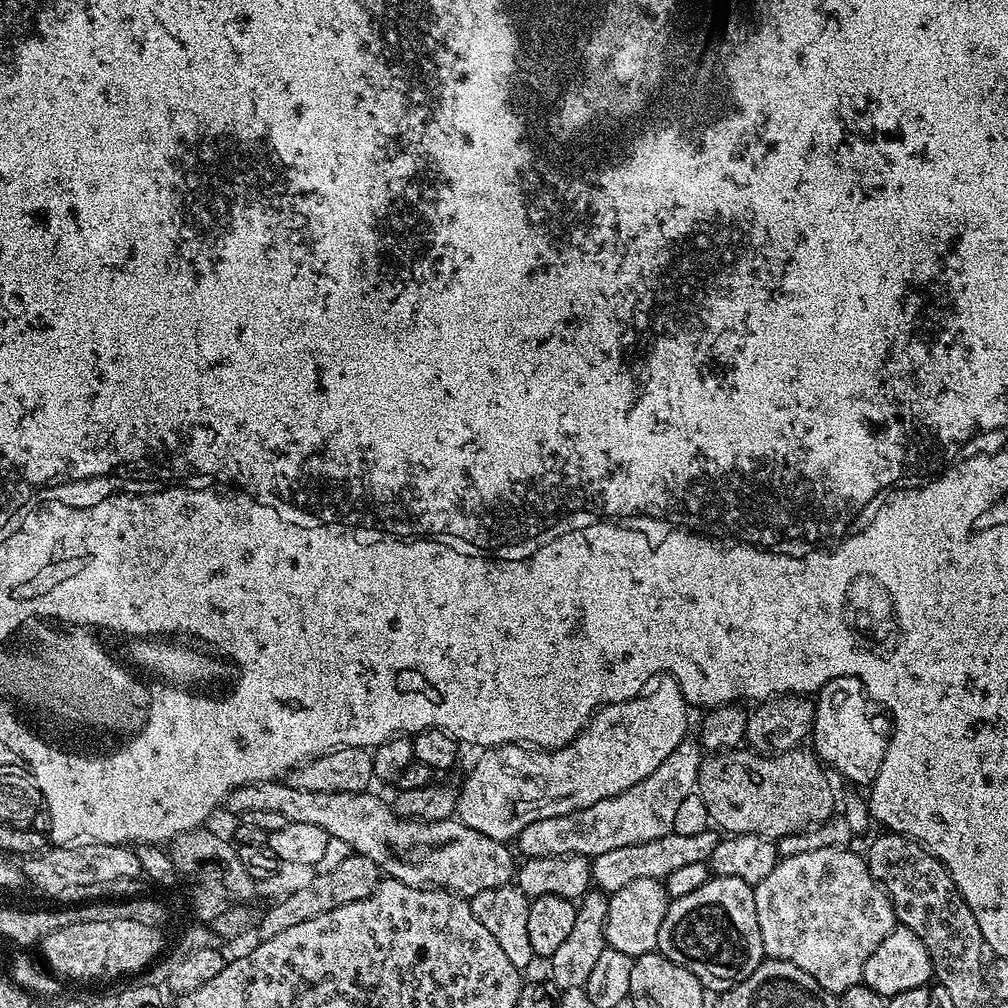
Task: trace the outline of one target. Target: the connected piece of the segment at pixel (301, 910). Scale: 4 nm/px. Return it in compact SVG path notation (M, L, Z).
M352 852L335 870L317 875L314 879L316 881L296 889L292 896L280 901L266 914L264 912L256 929L257 939L269 940L277 934L282 934L287 927L296 926L299 922L317 917L318 914L329 913L339 906L350 905L361 901L362 898L370 897L381 878L382 873L372 859Z

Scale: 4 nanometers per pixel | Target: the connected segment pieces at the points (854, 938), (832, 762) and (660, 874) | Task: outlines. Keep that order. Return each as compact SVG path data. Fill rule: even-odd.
M812 848L781 859L755 886L754 906L758 910L758 930L762 930L765 957L794 962L818 986L833 994L845 992L864 979L866 958L878 950L878 942L897 927L892 899L870 874L868 861L856 852L844 848Z
M853 676L834 678L820 687L814 703L816 713L812 719L810 740L816 743L816 755L829 769L837 768L846 779L864 786L871 785L888 749L889 733L885 725L883 728L878 721L872 720L873 709L868 693L864 691L864 683Z
M715 831L702 834L678 834L667 832L662 838L654 838L650 842L638 842L634 846L618 846L618 850L606 850L606 854L598 854L592 861L592 884L605 894L614 893L634 882L634 878L654 878L663 881L671 872L679 870L689 862L705 862L711 857L718 843Z

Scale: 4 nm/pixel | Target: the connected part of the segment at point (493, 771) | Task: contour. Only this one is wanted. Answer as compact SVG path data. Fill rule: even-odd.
M664 674L634 699L605 704L585 724L583 732L566 746L541 750L522 744L499 744L497 748L485 748L469 770L464 785L459 785L455 815L470 826L470 830L478 830L478 834L486 834L486 838L508 842L526 830L530 822L569 816L571 812L594 806L594 802L602 802L602 798L622 794L630 790L630 786L638 786L642 778L650 778L650 774L674 754L676 747L689 735L688 711L690 705L678 682Z

